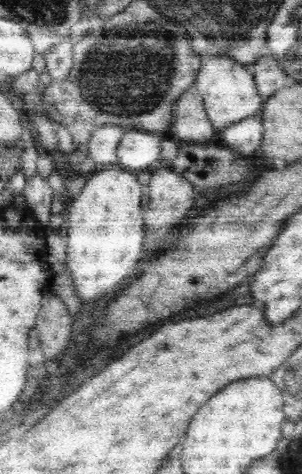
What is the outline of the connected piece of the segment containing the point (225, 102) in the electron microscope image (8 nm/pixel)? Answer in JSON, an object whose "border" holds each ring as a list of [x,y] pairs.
{"border":[[[206,57],[197,71],[197,78],[193,85],[202,97],[203,104],[211,124],[216,129],[223,129],[228,125],[257,115],[263,108],[264,100],[254,85],[254,76],[246,65],[238,65],[231,57]]]}

